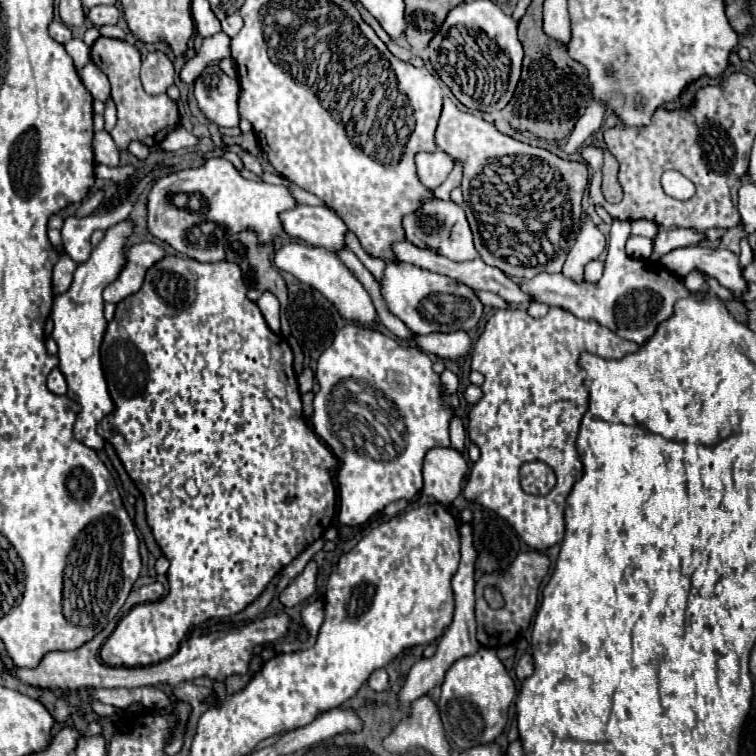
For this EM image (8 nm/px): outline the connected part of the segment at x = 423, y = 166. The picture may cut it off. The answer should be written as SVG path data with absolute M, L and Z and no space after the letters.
M443 150L419 152L415 156L415 164L417 164L417 178L427 190L435 190L453 168L451 156L445 154Z

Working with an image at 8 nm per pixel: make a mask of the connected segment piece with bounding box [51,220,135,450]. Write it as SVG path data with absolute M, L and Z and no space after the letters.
M123 220L111 228L105 230L103 240L93 248L89 260L85 264L79 264L75 274L73 274L73 282L71 288L59 296L55 296L55 304L51 310L51 318L55 322L55 330L53 330L53 340L57 342L59 348L59 370L63 372L65 380L67 380L67 396L71 400L75 400L81 406L81 412L77 416L77 424L75 424L75 436L77 440L81 440L83 444L87 444L93 450L101 450L103 448L103 438L95 432L97 422L113 412L113 402L111 396L107 392L107 384L105 384L105 376L103 376L103 368L101 368L101 340L103 334L107 330L107 320L103 316L103 288L107 284L111 284L123 270L125 266L125 244L129 240L129 236L133 234L135 222L133 220Z

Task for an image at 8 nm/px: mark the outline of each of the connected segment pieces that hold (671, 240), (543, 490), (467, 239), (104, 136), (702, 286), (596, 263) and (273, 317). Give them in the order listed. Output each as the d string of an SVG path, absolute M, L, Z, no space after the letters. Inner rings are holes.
M673 228L673 230L659 230L653 240L653 252L651 260L661 260L667 252L691 244L699 244L703 240L701 232L695 232L691 228Z
M529 462L521 466L521 486L529 494L547 494L555 484L553 470L541 462Z
M431 198L431 200L425 201L419 212L413 212L413 214L407 214L403 216L403 230L405 230L405 240L419 246L419 248L427 248L431 252L437 252L437 254L443 254L455 262L465 262L465 260L473 260L477 258L477 250L473 246L473 234L471 234L471 228L467 224L467 218L465 218L465 212L461 206L457 206L455 202L451 200L439 200L439 198ZM419 214L429 214L429 216L435 216L439 218L439 226L427 234L423 232L423 228L417 224L417 218Z
M101 130L94 133L93 138L94 159L107 166L119 166L119 150L109 132Z
M693 271L682 278L685 287L692 291L708 290L709 286L698 271Z
M593 260L593 262L589 262L589 264L585 266L585 276L583 276L583 280L587 280L587 282L597 282L597 280L601 278L601 274L603 274L603 262L601 262L601 260Z
M263 292L263 296L257 300L257 306L267 322L267 326L275 332L281 334L281 324L279 324L279 300L271 292Z

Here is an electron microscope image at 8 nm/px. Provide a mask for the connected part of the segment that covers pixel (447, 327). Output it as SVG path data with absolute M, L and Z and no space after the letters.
M389 262L379 286L389 312L421 336L433 332L455 332L463 328L471 330L483 316L483 304L477 300L471 288L457 284L457 280L449 280L447 276L425 272L423 268L413 268L413 264Z

